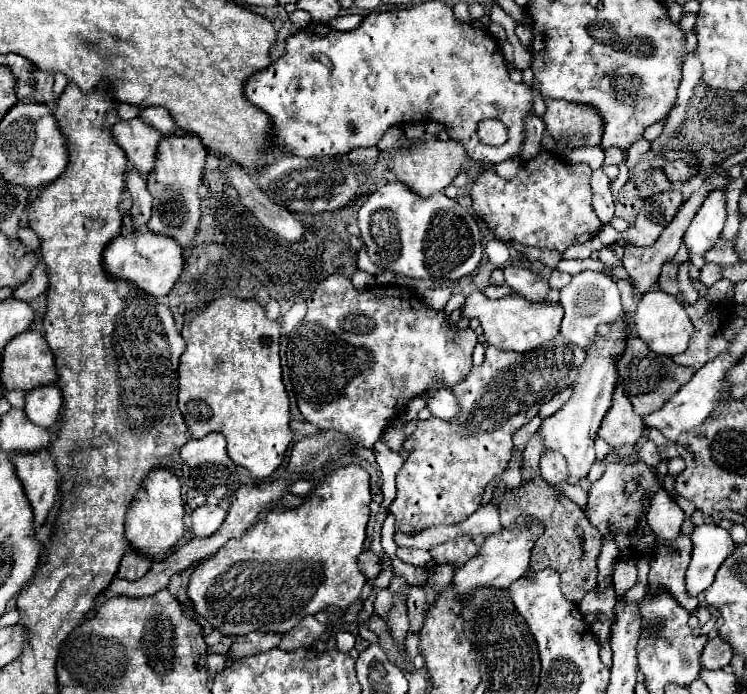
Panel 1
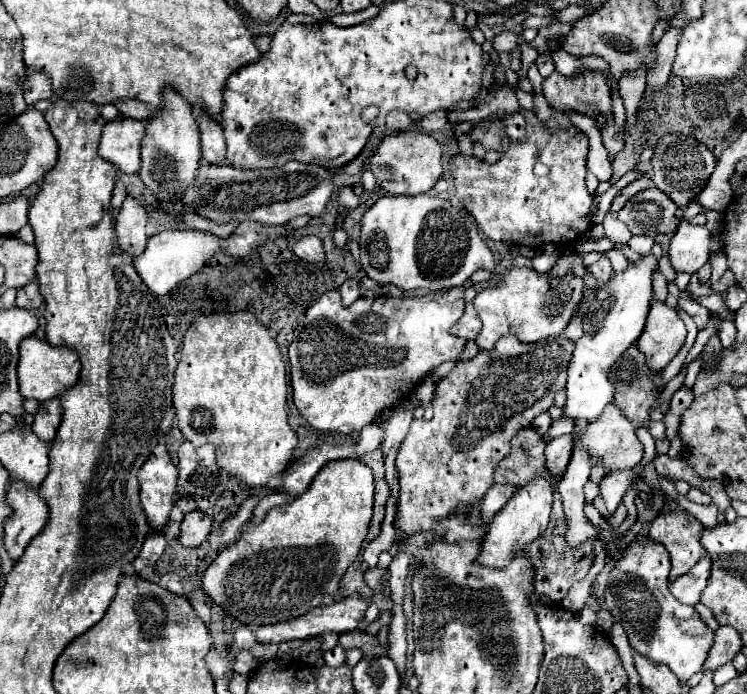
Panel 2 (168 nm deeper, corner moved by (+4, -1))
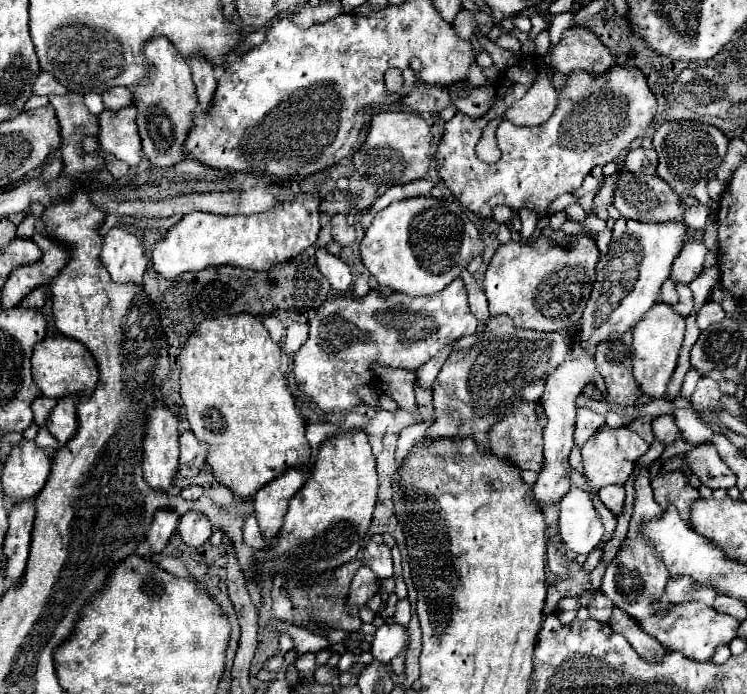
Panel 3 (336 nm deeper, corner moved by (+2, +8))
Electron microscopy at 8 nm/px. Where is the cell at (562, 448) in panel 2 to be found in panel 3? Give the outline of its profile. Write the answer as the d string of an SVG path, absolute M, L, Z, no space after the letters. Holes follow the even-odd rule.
M579 408L577 424L575 424L575 444L583 446L585 440L589 440L603 424L605 424L605 416L599 416L589 408Z

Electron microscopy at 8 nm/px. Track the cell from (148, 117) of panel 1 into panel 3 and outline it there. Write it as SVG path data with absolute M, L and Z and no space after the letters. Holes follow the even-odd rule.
M111 88L111 90L105 90L101 94L101 98L103 98L103 104L105 104L107 110L121 110L121 108L131 104L129 88Z

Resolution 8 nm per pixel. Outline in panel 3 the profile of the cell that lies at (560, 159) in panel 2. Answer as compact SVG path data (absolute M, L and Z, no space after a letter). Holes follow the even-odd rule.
M529 54L529 56L521 56L521 60L517 62L517 64L513 64L513 66L509 66L507 70L503 70L501 72L501 76L499 76L499 82L497 82L497 94L495 94L495 104L489 108L489 112L485 114L485 116L481 116L481 118L469 118L467 114L463 114L463 112L457 112L447 124L445 124L445 134L443 134L443 138L441 138L441 144L439 144L439 148L437 148L437 174L439 174L439 178L441 178L441 182L451 190L451 194L467 208L467 210L471 210L473 214L479 214L479 216L491 216L491 208L493 206L497 206L497 204L505 204L505 206L509 206L509 208L513 208L513 210L519 210L519 208L529 208L529 210L535 210L535 212L539 212L541 216L545 214L545 210L549 208L549 204L559 196L559 194L565 194L565 192L575 192L577 188L581 188L581 184L583 184L583 180L585 180L585 176L595 168L595 166L603 166L603 164L607 164L607 162L611 162L611 160L615 160L615 158L619 158L621 156L621 152L623 150L627 150L629 146L631 146L631 142L633 140L637 140L651 124L653 124L653 118L655 118L655 112L657 112L657 100L655 100L655 96L653 96L653 92L651 92L651 88L647 86L647 80L645 80L645 76L643 76L643 72L639 70L639 68L633 68L633 66L619 66L619 64L613 64L609 70L605 70L605 74L601 74L601 76L593 76L591 72L587 72L587 70L575 70L575 72L571 72L569 76L567 76L567 84L559 90L559 98L557 98L557 110L553 112L553 116L545 122L545 124L541 124L539 128L521 128L521 126L515 126L513 122L509 122L509 120L505 120L505 118L501 118L501 116L505 116L505 110L509 108L514 103L514 95L520 99L521 96L527 94L527 90L533 86L533 82L535 82L535 78L537 78L537 66L539 66L539 62L541 62L541 56L539 54ZM495 118L501 118L501 122L499 122L499 126L497 126L497 142L499 142L499 148L501 148L501 152L503 152L503 156L501 156L501 160L497 162L497 164L485 164L485 162L481 162L477 156L475 156L475 146L477 146L477 142L479 142L479 138L481 138L481 132L483 132L483 128L491 122L491 120L495 120Z

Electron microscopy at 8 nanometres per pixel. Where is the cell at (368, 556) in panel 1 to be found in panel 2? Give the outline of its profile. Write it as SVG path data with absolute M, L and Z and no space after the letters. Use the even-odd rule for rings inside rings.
M355 561L347 573L341 579L341 589L343 595L361 595L361 597L371 597L371 589L365 583L365 563L363 561Z

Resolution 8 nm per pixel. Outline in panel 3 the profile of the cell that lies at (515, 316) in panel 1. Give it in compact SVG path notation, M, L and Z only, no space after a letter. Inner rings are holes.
M585 232L569 236L569 246L559 246L545 236L535 242L507 242L493 254L483 288L491 314L507 314L517 328L541 332L561 332L577 324L595 282L599 248L595 238Z

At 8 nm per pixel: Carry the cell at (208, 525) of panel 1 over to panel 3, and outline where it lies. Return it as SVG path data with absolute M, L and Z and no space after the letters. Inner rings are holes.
M187 512L179 518L179 534L187 546L203 546L213 534L209 518L201 512Z

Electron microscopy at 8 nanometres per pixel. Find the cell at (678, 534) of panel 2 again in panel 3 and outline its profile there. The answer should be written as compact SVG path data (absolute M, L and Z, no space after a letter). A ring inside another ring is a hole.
M675 470L675 472L661 472L655 478L651 478L653 486L653 496L655 502L661 508L667 508L669 504L677 506L681 518L689 522L689 506L699 498L699 490L689 484L689 478L685 472Z

